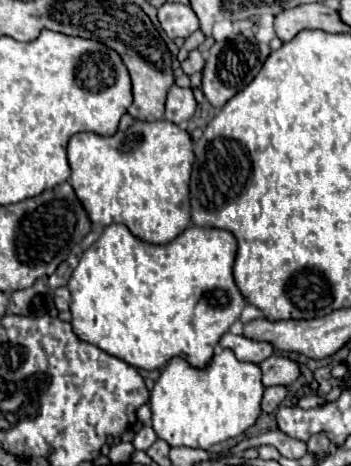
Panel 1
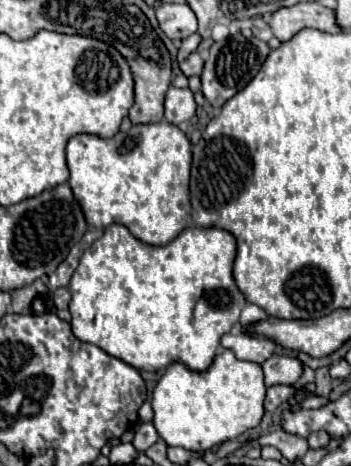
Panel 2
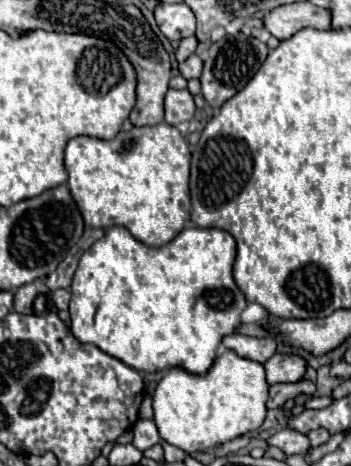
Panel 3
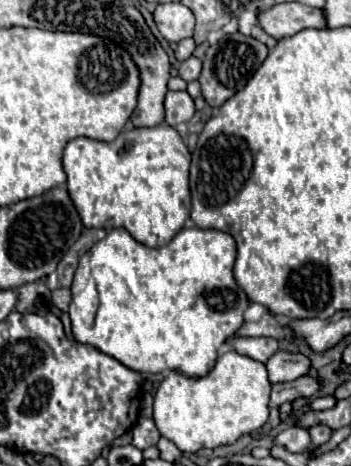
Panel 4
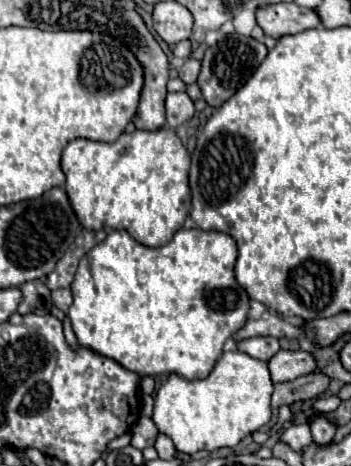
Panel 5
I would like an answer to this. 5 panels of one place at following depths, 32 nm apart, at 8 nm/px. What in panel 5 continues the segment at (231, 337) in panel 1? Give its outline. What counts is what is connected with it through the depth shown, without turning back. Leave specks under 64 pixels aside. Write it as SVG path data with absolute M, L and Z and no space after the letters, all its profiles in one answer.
M246 338L236 342L236 348L252 358L268 362L280 350L280 344L276 338Z

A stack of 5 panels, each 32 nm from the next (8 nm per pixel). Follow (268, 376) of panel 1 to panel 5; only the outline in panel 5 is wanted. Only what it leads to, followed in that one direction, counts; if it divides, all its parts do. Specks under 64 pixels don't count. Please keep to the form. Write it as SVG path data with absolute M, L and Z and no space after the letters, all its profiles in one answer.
M280 350L276 352L276 356L272 356L272 360L268 360L268 370L272 382L288 382L298 376L314 372L316 362L308 352Z

